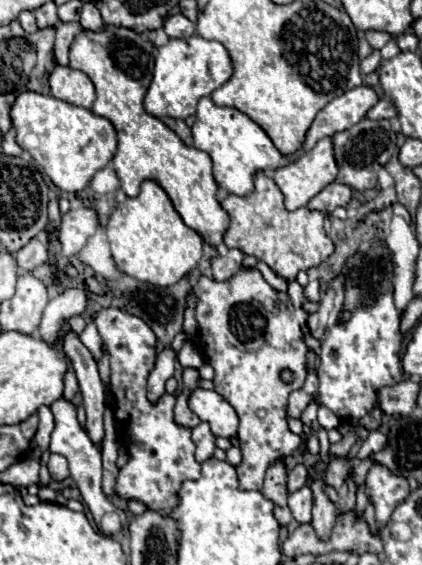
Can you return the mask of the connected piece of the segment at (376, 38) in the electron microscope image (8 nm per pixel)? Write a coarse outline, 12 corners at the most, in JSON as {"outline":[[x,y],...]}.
{"outline":[[366,32],[366,40],[372,48],[380,50],[392,40],[388,32]]}

